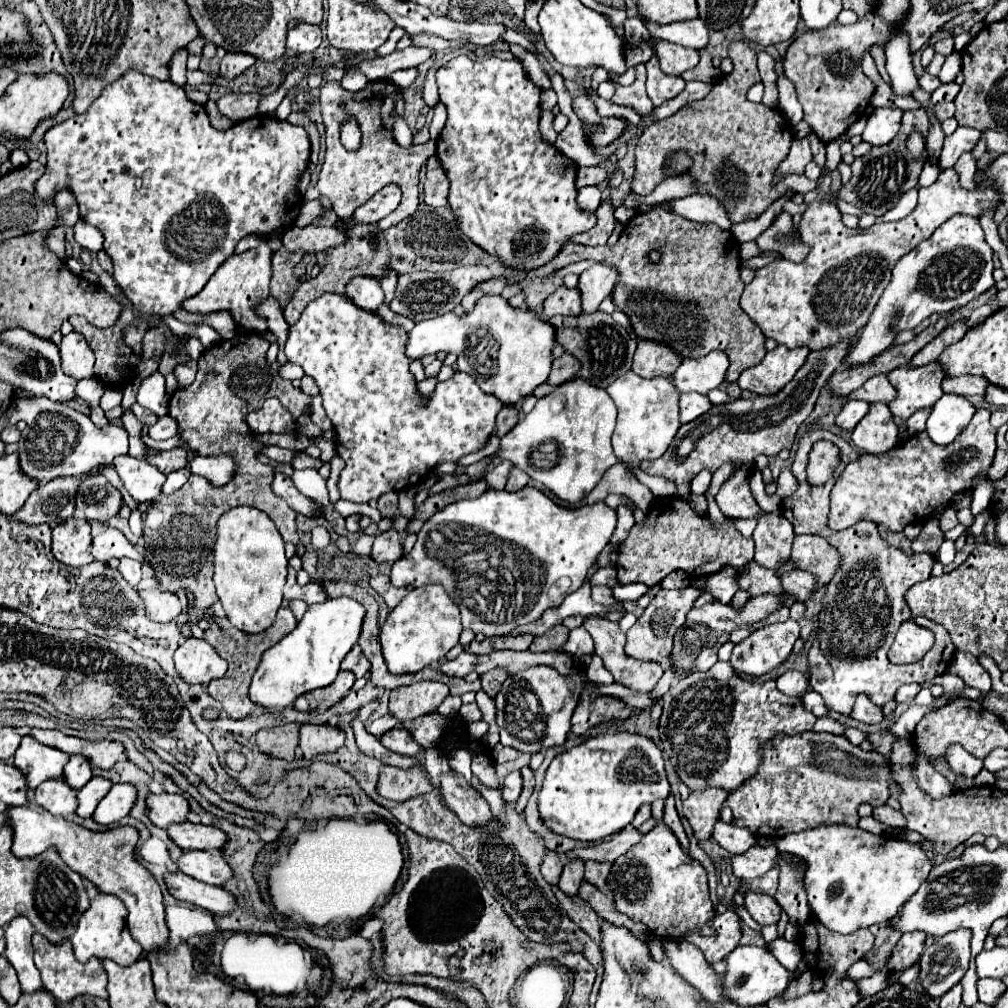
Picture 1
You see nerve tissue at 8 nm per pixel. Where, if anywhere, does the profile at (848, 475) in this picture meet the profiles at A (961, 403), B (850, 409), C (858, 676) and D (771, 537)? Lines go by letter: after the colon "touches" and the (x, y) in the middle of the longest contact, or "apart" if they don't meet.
A: touches (955, 436)
B: apart
C: touches (829, 496)
D: apart

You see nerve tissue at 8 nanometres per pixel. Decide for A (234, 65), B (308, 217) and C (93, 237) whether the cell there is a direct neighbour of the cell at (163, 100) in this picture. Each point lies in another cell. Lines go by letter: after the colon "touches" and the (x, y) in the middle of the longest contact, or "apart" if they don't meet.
A: apart
B: touches (298, 212)
C: touches (97, 229)

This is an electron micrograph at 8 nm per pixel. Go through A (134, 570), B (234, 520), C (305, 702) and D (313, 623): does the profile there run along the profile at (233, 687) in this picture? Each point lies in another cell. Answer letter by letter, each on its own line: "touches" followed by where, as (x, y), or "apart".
A: apart
B: touches (249, 632)
C: apart
D: touches (260, 661)

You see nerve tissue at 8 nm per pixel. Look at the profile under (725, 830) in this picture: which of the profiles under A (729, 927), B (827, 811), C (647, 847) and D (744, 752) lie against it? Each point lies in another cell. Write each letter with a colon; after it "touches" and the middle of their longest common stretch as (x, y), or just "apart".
A: apart
B: touches (746, 828)
C: apart
D: apart

